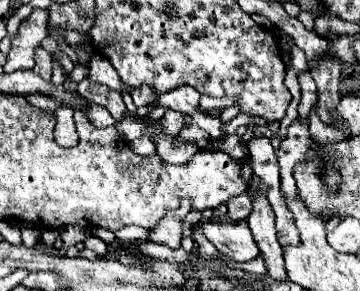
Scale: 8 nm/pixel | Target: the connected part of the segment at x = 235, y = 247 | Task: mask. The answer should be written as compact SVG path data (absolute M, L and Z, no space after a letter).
M211 220L205 224L197 224L195 232L203 234L209 242L217 246L219 252L227 254L237 262L249 262L259 256L259 248L253 240L253 234L249 232L247 222L223 224L223 222Z

